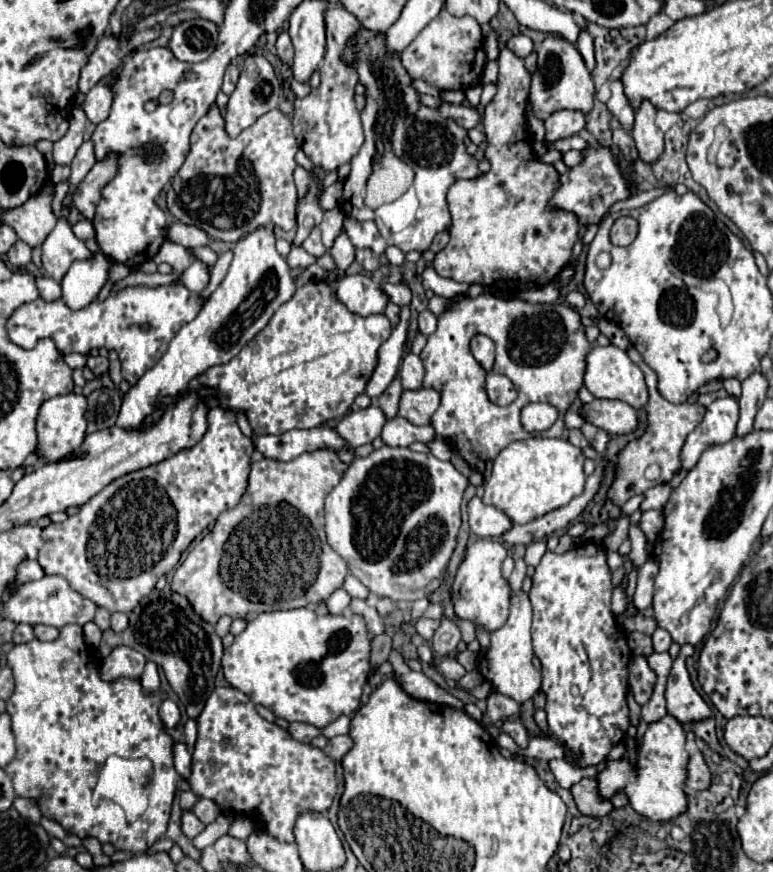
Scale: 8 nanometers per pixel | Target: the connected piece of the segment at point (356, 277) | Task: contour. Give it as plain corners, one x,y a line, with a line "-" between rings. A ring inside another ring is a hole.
353,274
337,280
335,296
349,312
359,316
381,314
389,302
387,296
379,292
379,286
365,274

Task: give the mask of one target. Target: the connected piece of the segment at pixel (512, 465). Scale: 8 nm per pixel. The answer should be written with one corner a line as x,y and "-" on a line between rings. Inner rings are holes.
565,438
515,440
493,460
493,474
485,484
483,502
503,510
513,524
527,524
583,494
583,462
585,456
581,448
569,444

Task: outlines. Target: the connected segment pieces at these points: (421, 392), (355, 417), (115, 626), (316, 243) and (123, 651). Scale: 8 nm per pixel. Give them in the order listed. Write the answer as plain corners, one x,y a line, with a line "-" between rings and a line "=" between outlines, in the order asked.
419,388
419,390
403,390
399,402
399,416
407,418
411,424
425,426
429,424
433,412
439,408
441,392
435,388
=
371,404
365,410
357,408
353,412
347,412
345,418
337,424
337,432
347,442
347,446
355,450
363,444
373,442
381,434
381,428
385,422
387,418
379,410
379,406
=
113,612
111,614
111,630
113,632
123,632
127,628
127,624
129,624
127,614
123,614
123,612
=
315,226
309,234
309,238
303,242
303,248
311,254
311,256
323,256
327,250
323,248
323,242
321,242
321,232
319,232
319,226
=
117,646
107,658
101,660
103,680
139,678
145,668
145,656
129,646

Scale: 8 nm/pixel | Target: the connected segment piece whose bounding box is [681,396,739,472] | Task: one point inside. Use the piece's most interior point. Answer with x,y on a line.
720,421

